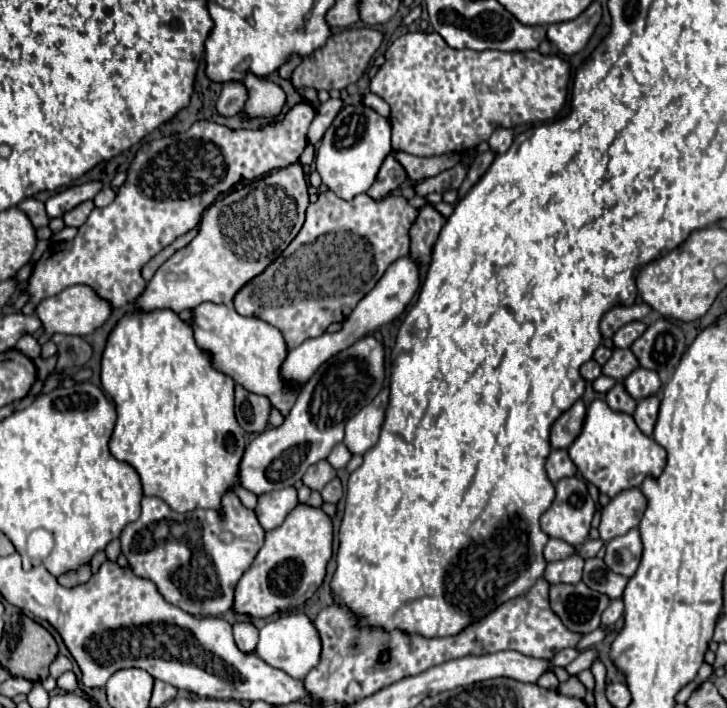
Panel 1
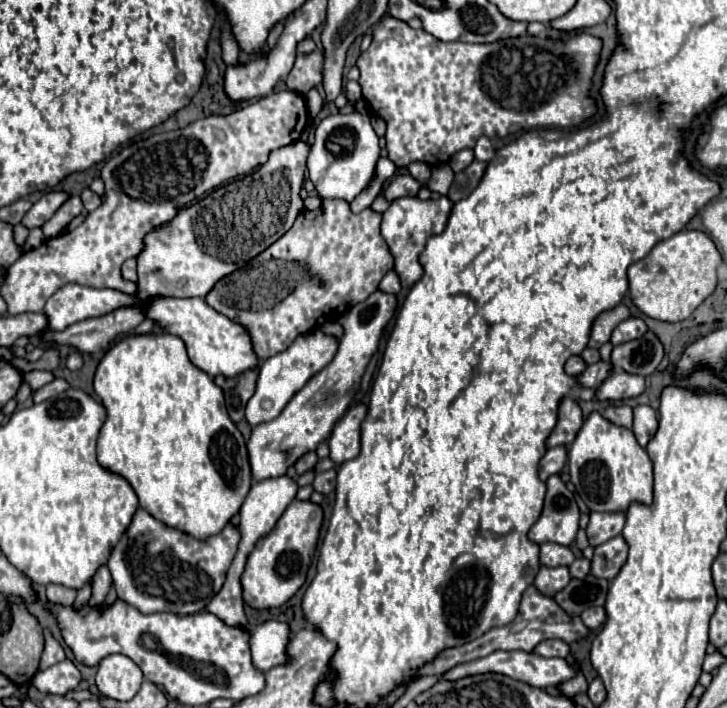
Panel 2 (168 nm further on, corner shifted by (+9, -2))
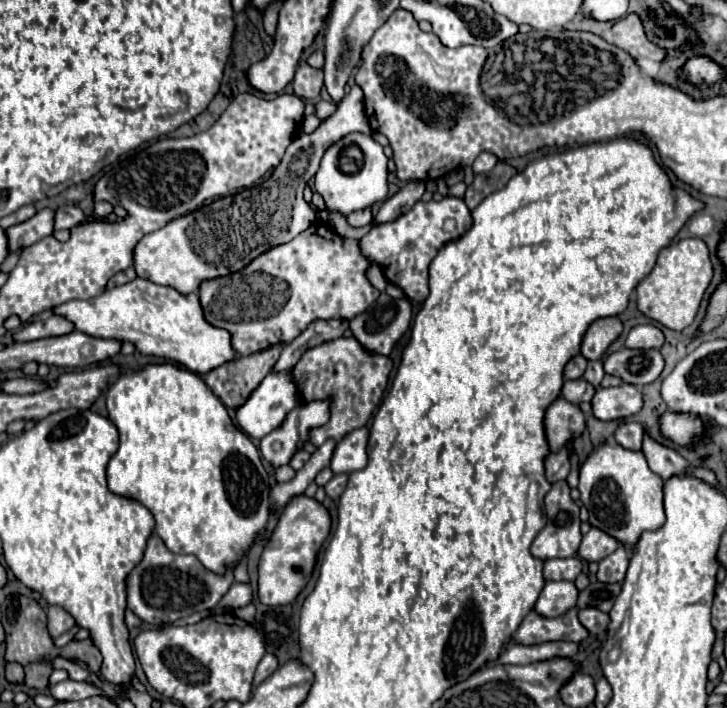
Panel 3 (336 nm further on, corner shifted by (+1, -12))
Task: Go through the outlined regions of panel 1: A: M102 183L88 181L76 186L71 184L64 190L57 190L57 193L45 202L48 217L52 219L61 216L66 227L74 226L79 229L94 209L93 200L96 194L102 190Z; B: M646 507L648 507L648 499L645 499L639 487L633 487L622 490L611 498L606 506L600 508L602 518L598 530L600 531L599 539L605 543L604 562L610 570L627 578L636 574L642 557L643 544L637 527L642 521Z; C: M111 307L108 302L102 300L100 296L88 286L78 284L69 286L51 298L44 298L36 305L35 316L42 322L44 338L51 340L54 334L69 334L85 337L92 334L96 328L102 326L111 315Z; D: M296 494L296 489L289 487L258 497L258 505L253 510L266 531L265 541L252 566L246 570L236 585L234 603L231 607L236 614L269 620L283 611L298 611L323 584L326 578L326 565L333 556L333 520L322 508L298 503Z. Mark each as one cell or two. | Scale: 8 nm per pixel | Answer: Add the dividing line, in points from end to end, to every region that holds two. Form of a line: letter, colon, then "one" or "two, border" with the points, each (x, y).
A: two, border (92, 201), (90, 199), (82, 201), (63, 216)
B: two, border (636, 528), (633, 527), (621, 535), (616, 535), (605, 543)
C: one
D: two, border (298, 503), (277, 526), (266, 531)

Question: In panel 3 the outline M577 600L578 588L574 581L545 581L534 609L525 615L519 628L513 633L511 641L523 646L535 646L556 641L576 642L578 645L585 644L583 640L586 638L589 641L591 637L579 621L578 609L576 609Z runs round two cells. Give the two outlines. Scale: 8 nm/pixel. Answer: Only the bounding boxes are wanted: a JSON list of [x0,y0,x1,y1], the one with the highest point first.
[[534,581,578,618],[511,608,591,646]]

